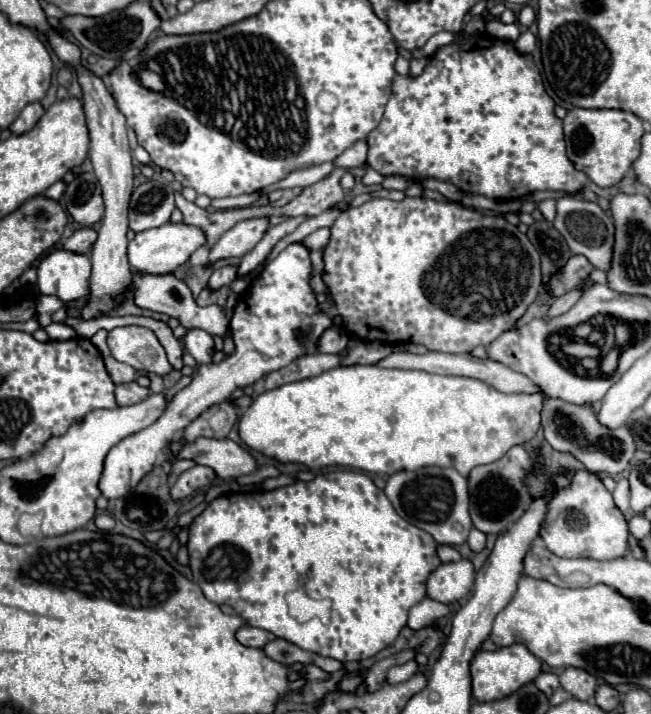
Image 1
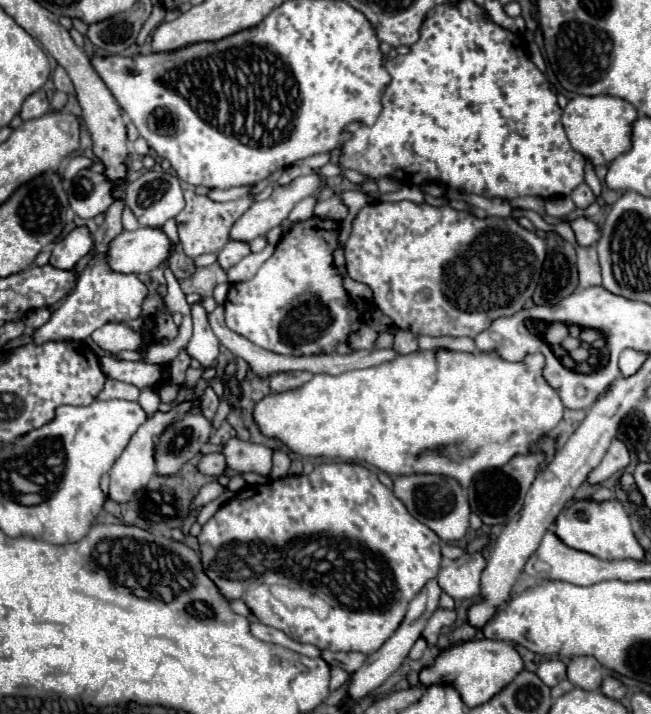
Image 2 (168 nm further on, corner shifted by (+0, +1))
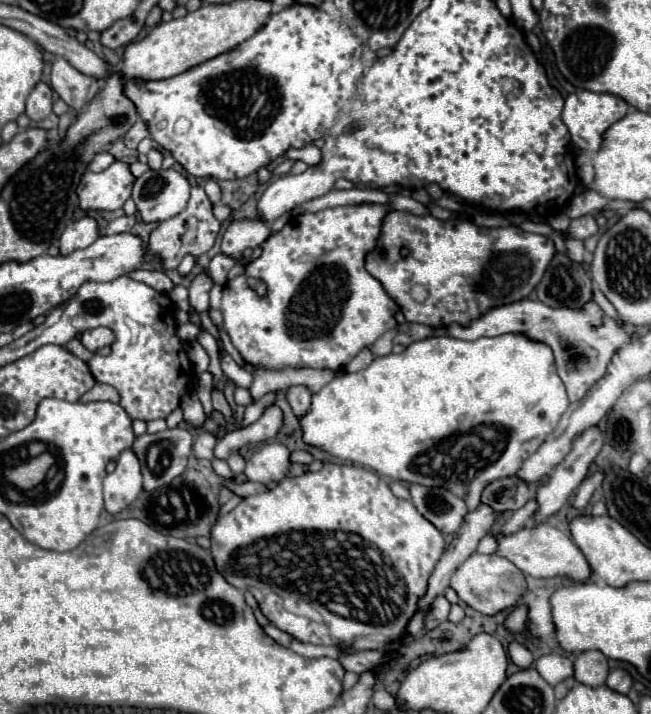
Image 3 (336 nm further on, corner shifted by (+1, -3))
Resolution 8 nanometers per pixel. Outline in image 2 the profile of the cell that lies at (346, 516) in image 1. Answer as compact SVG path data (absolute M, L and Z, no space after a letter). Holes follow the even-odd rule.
M326 462L326 464L318 464L310 474L286 476L286 478L280 478L280 480L274 480L274 482L242 488L230 502L226 502L202 526L202 532L198 534L198 542L200 542L200 556L202 556L204 570L216 582L220 592L228 600L236 600L236 598L244 600L248 604L248 608L258 616L258 620L262 624L282 630L284 634L288 634L296 642L314 644L320 650L326 650L326 648L342 650L342 652L356 650L356 652L364 652L364 654L372 654L374 650L378 650L392 636L392 632L400 626L400 622L402 622L402 618L406 614L408 602L420 592L420 588L428 580L432 580L438 574L438 568L440 568L440 562L442 562L442 554L440 554L442 540L436 536L436 532L432 532L426 524L416 520L404 508L404 502L400 498L396 498L394 492L388 490L378 480L376 472L372 472L370 468L366 468L362 464L352 464L352 462ZM284 542L294 542L296 552L286 552L284 546L290 546L290 544L284 544Z

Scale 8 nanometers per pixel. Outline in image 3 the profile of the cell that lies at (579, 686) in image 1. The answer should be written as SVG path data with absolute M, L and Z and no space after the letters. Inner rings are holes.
M587 650L587 652L581 652L575 658L573 668L575 668L573 678L577 682L591 686L591 688L599 688L599 686L605 684L605 678L607 678L607 672L609 672L609 662L601 652Z

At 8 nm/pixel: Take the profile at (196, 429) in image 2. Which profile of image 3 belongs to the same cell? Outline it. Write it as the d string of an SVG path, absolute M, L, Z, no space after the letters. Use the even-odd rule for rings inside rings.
M181 426L167 428L167 430L157 432L157 434L137 436L135 442L133 442L133 450L135 450L135 454L139 456L139 462L141 462L143 488L145 490L155 490L155 488L171 484L177 476L181 476L185 466L187 466L187 460L189 460L191 452L193 452L193 442L195 442L195 436L191 434L191 430L181 428Z

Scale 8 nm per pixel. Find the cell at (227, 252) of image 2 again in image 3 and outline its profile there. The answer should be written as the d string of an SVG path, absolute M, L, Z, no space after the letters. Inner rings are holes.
M231 220L223 234L221 254L239 260L247 248L257 248L269 238L269 226L263 220Z

